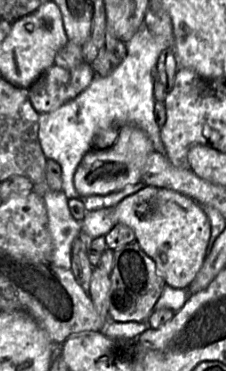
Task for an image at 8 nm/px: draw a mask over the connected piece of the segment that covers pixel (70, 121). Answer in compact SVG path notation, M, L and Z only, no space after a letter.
M143 24L132 38L125 43L127 55L122 63L109 75L104 77L95 76L91 84L76 98L65 103L57 110L39 115L39 141L47 159L58 162L62 168L62 190L68 199L76 198L83 202L86 211L94 211L102 208L115 207L125 198L135 194L146 187L142 182L127 186L125 189L107 195L83 196L77 192L74 186L74 175L83 157L93 149L92 142L95 135L110 126L134 125L142 129L151 140L154 152L165 154L165 147L160 137L160 130L154 117L154 81L157 77L156 65L160 54L165 49L170 49L168 41L155 37Z

